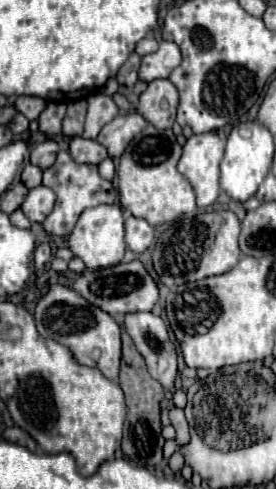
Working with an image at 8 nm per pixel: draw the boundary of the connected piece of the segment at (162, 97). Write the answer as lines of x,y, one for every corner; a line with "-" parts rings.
153,80
153,82
149,82
147,90
139,96
137,112
143,114
149,124
153,124
153,126
165,130
165,128
171,128
171,126
173,126
177,106
179,106
179,92
177,92
177,88
175,88
169,80

